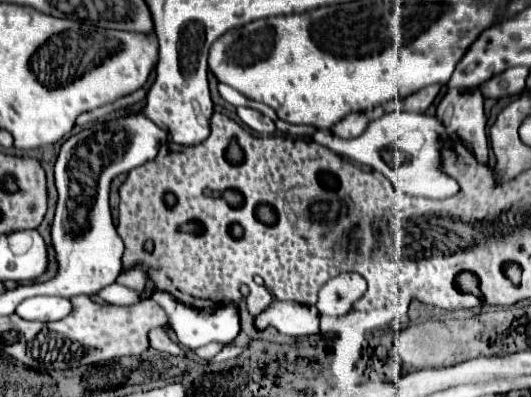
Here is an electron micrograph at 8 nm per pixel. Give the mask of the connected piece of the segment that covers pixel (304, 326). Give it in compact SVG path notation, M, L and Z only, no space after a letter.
M275 302L254 319L254 325L257 330L273 326L287 336L311 336L319 334L319 312L299 302Z

